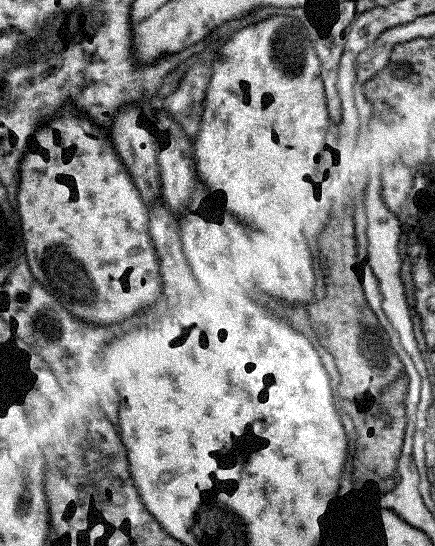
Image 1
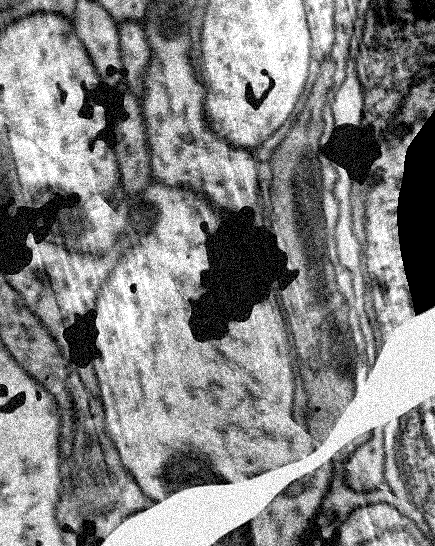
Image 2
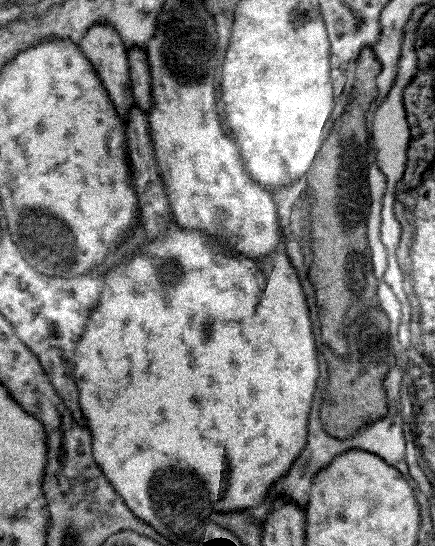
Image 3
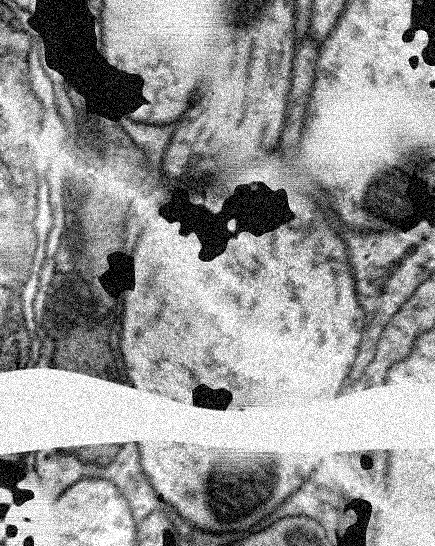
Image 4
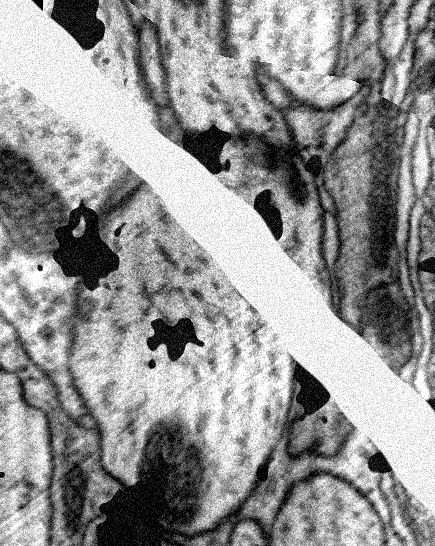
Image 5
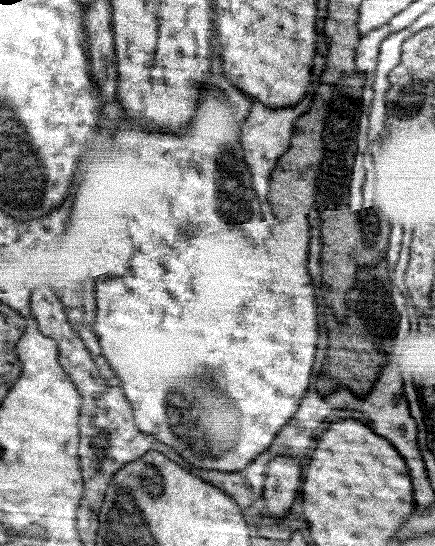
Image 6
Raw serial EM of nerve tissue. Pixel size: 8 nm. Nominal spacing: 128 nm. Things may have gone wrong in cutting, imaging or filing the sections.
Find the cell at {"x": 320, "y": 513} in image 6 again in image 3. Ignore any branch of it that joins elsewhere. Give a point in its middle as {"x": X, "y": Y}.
{"x": 362, "y": 519}

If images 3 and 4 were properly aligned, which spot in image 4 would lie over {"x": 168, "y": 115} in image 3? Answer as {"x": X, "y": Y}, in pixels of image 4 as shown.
{"x": 265, "y": 74}

